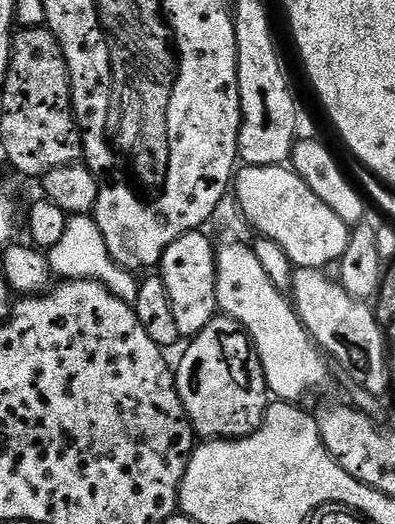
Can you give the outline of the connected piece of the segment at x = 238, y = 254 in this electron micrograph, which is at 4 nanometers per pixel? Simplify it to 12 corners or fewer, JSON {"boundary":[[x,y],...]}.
{"boundary":[[219,244],[215,303],[267,391],[299,402],[327,364],[254,247]]}

